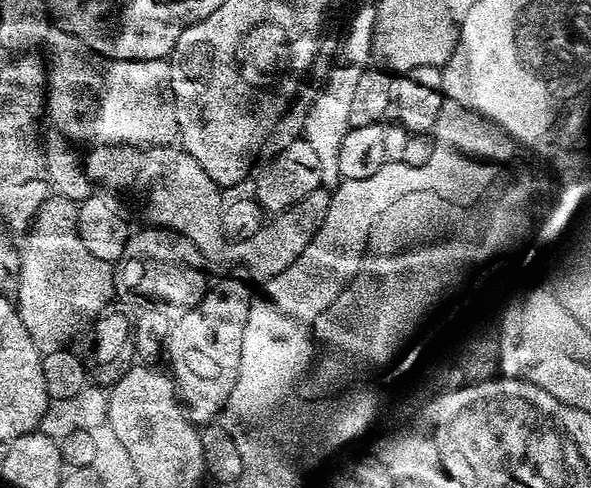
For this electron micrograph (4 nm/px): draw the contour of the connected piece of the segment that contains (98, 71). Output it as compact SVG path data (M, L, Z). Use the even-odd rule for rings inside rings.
M56 26L49 31L46 41L46 49L48 48L48 56L46 55L46 71L48 73L48 82L46 90L46 116L52 119L51 127L62 133L67 140L75 142L77 145L83 146L119 146L128 144L131 148L159 148L168 146L177 139L176 130L176 111L172 105L172 87L170 86L170 66L167 59L162 60L111 60L105 56L99 56L94 50L90 50L90 46L86 46L86 42L82 42L78 38L74 38L69 32L65 32L63 28Z

